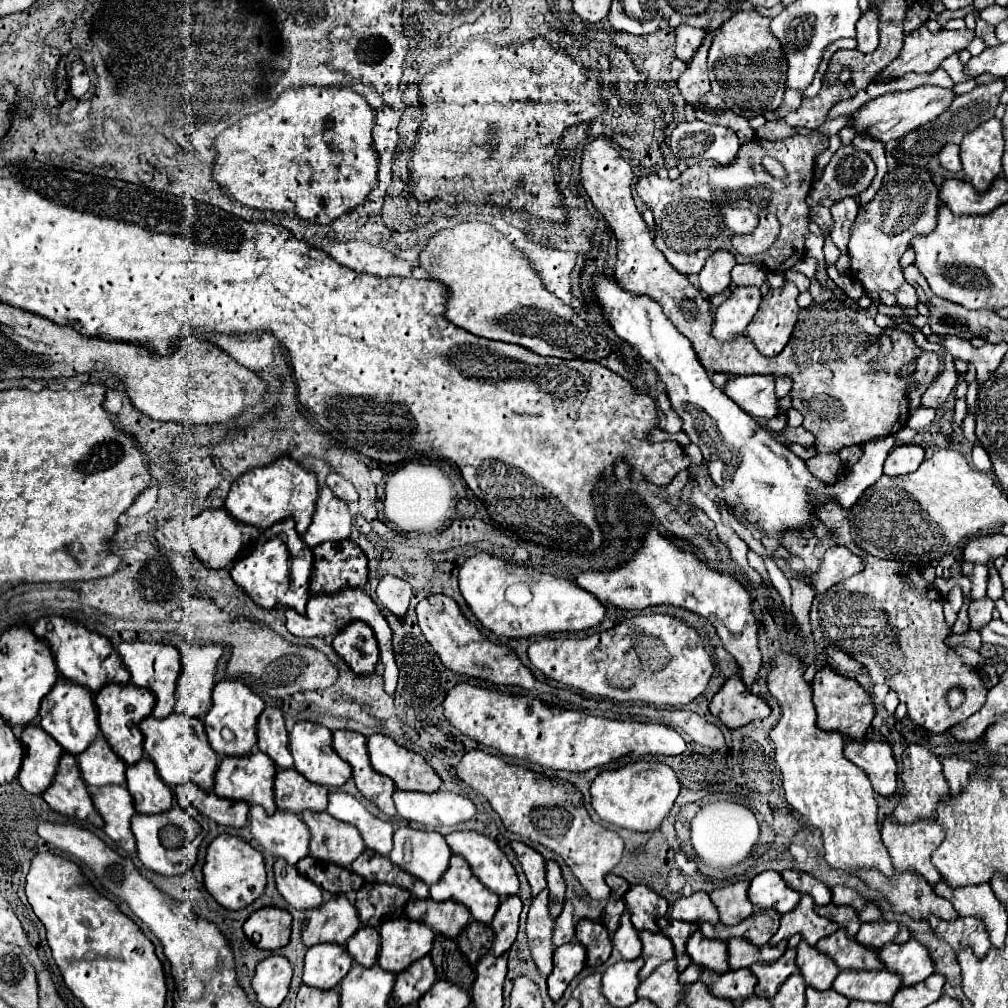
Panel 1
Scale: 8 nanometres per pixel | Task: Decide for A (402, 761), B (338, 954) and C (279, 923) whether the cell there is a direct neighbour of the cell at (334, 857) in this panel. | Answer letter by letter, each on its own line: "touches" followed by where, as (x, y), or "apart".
A: apart
B: apart
C: apart

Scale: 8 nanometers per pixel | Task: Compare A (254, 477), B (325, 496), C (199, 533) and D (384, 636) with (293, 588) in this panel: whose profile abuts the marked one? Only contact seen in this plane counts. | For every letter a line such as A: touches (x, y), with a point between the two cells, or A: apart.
A: touches (284, 521)
B: touches (305, 544)
C: touches (245, 549)
D: touches (296, 610)

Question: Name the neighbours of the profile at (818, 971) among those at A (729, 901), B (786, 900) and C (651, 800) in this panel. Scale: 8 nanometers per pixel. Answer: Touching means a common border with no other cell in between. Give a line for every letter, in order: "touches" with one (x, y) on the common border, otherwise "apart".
A: apart
B: apart
C: apart

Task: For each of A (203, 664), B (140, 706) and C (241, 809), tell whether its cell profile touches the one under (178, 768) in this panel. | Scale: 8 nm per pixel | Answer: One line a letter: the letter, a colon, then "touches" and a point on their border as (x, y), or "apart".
A: touches (188, 716)
B: touches (141, 732)
C: touches (194, 784)

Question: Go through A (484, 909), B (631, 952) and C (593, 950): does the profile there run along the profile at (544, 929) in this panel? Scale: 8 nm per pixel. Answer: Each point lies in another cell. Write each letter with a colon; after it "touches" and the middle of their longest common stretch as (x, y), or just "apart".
A: apart
B: apart
C: apart

